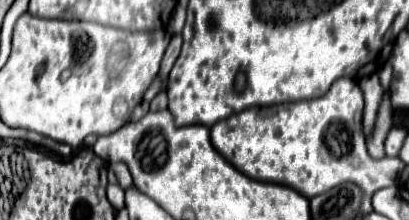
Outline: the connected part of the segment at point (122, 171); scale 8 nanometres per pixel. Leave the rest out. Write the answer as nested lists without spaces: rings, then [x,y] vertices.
[[[114,163],[108,168],[108,181],[112,184],[118,184],[122,189],[128,189],[132,185],[130,171],[124,163]]]

